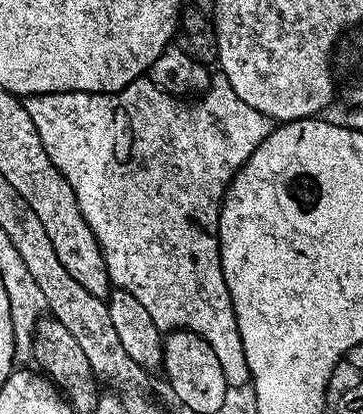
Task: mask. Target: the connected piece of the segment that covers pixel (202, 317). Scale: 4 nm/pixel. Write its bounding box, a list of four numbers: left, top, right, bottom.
[25,75,273,387]

